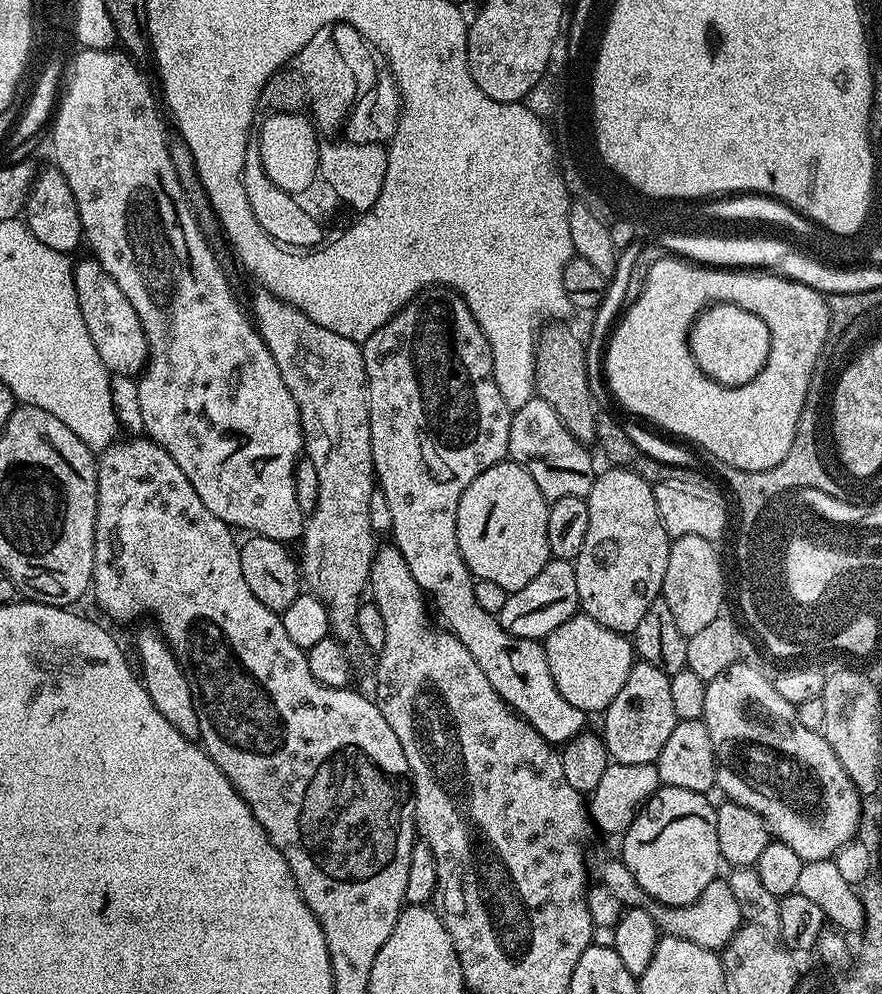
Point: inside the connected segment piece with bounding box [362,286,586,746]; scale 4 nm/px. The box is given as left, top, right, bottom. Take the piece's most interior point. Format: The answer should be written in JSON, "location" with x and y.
{"location":[437,420]}

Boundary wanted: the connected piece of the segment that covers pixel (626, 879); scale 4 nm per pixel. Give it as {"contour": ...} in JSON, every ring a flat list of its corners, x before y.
{"contour":[[623,859,604,860,597,868,594,868,594,872,595,875,596,872,600,875,599,887,610,890,610,894,614,894,614,898,618,898,622,906,644,908,646,914,650,914,650,918,654,918,657,928,663,935,686,938,686,942,694,942,703,948,723,950,741,926,742,917,738,910,738,901,730,892,727,879,718,878,714,882,710,882,710,886,706,886,706,890,693,904,675,908,674,906,659,904,656,900,649,898,646,890,642,890,642,886,638,886,634,874,630,874,630,870,624,865]]}

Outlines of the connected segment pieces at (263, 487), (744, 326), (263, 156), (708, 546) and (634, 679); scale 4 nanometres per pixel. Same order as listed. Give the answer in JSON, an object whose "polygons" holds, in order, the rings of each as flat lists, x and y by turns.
{"polygons":[[[85,48,77,53,73,60,71,57,70,74,72,70,72,77,67,77,66,87,59,97,58,107,55,109,54,119,50,124,52,156,56,159,53,160,55,167,60,169,66,182,70,182,70,190,74,194,74,202,78,206,78,214,82,222,83,239,92,247,91,255,102,266,102,270,106,270,106,274,110,274,110,278,118,282,118,290,122,290,122,294,130,298,130,306,134,306,142,322,142,330,146,334,148,343,148,362,138,380,138,402,142,406,142,422,147,439,168,451,170,458,178,462,178,470,182,470,182,474,190,478,190,486,198,490,198,498,206,502,206,510,222,518,222,522,229,528,233,530,241,528,244,534,265,536,285,542,299,541,304,534,306,513,298,506,298,494,294,494,296,463,302,458,304,452,304,435,300,425,298,406,290,390,286,390,286,382,282,382,282,374,278,370,278,362,274,362,274,354,270,354,266,342,256,330,255,323,246,312,244,314,239,302,232,297,232,288,228,285,228,280,224,277,224,272,212,254,207,240,196,225,197,213,190,207,188,195,184,193,178,174,174,170,169,141,164,141,164,128,160,125,161,109,158,107,157,93,156,96,152,93,147,78,140,73,141,65,127,52,111,48,106,50]],[[737,304,709,305,697,316,689,332,689,348,696,364,712,380,728,387,752,381,769,356,769,346,769,327]],[[272,112,258,128,256,143,260,165,276,187,293,196,302,196,319,177,319,149,317,129,313,121,302,112]],[[678,536,668,545,662,599,666,606,670,606,674,613,674,623,686,637,698,634,698,630,703,630,709,622,714,622,714,618,721,615,716,608,719,602,725,602,726,591,718,562,718,556,712,555,712,544,706,538]],[[633,663,630,678,626,678,622,690,618,690,618,698,614,698,614,702,604,709,602,719,602,739,615,763,626,766,655,764,677,721,670,695,670,676,658,670,658,666]]]}

